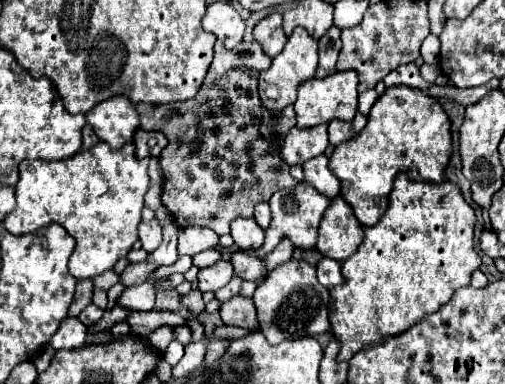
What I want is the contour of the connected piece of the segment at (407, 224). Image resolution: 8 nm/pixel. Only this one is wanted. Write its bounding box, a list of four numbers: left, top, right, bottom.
[328,173,482,361]

